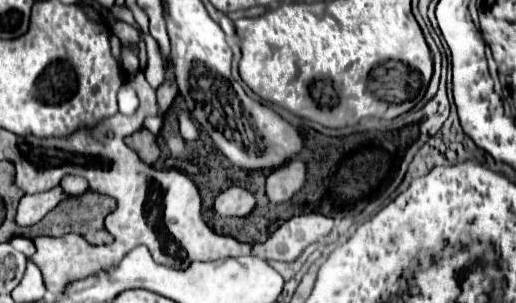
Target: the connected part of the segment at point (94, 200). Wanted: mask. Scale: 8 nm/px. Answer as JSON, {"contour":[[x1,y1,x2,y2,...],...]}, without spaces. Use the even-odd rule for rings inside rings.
{"contour":[[87,191,79,199,69,199,69,207,59,207,59,209,51,211,51,215,45,215,41,219,41,223,37,223,35,227,25,227,25,235,35,237,39,231,41,231,39,235,51,235,51,237,61,237,61,235,67,235,67,233,79,233,91,245,107,245,107,243,113,241,113,235,107,233,103,219,105,219,107,213,111,213,113,207,115,207,115,201,111,197]]}

